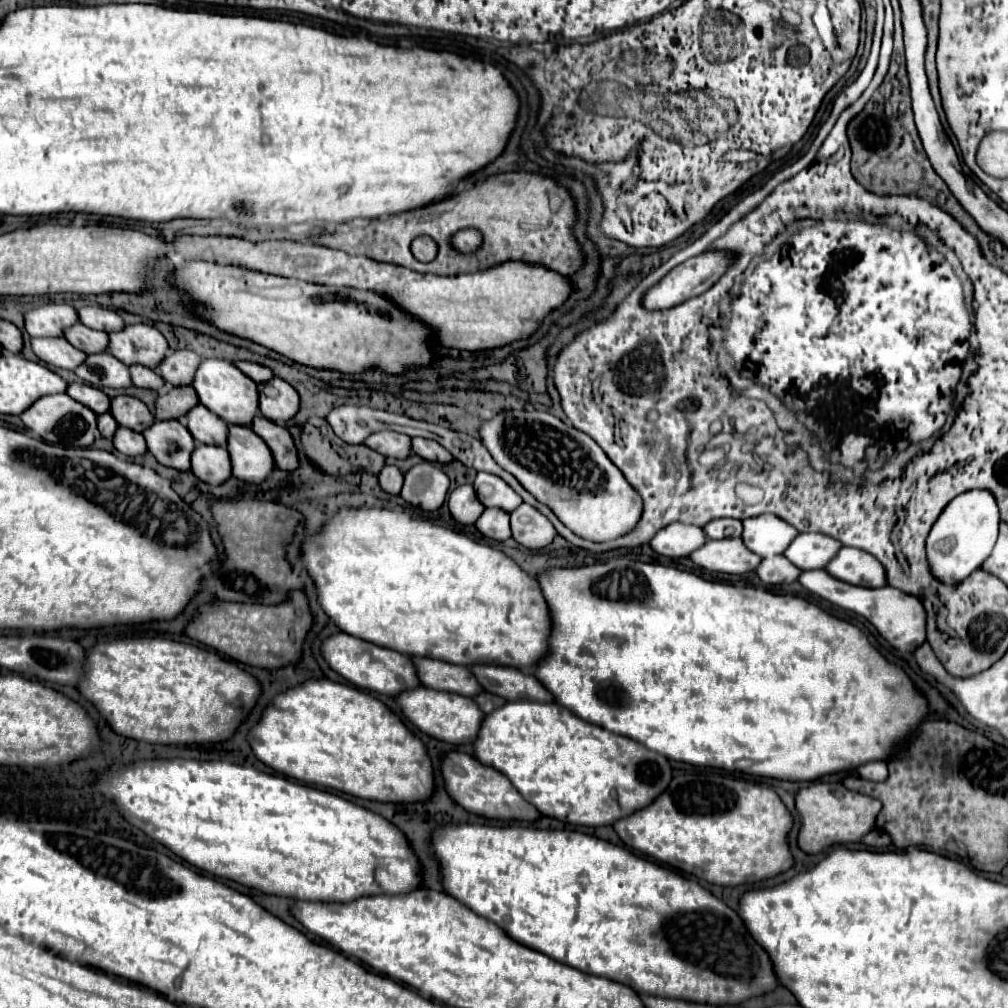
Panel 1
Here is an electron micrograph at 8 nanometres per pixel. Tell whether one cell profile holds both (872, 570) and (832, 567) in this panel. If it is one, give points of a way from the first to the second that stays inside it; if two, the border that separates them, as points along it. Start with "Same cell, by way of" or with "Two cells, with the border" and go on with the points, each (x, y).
Same cell, by way of (867, 567), (852, 557)

